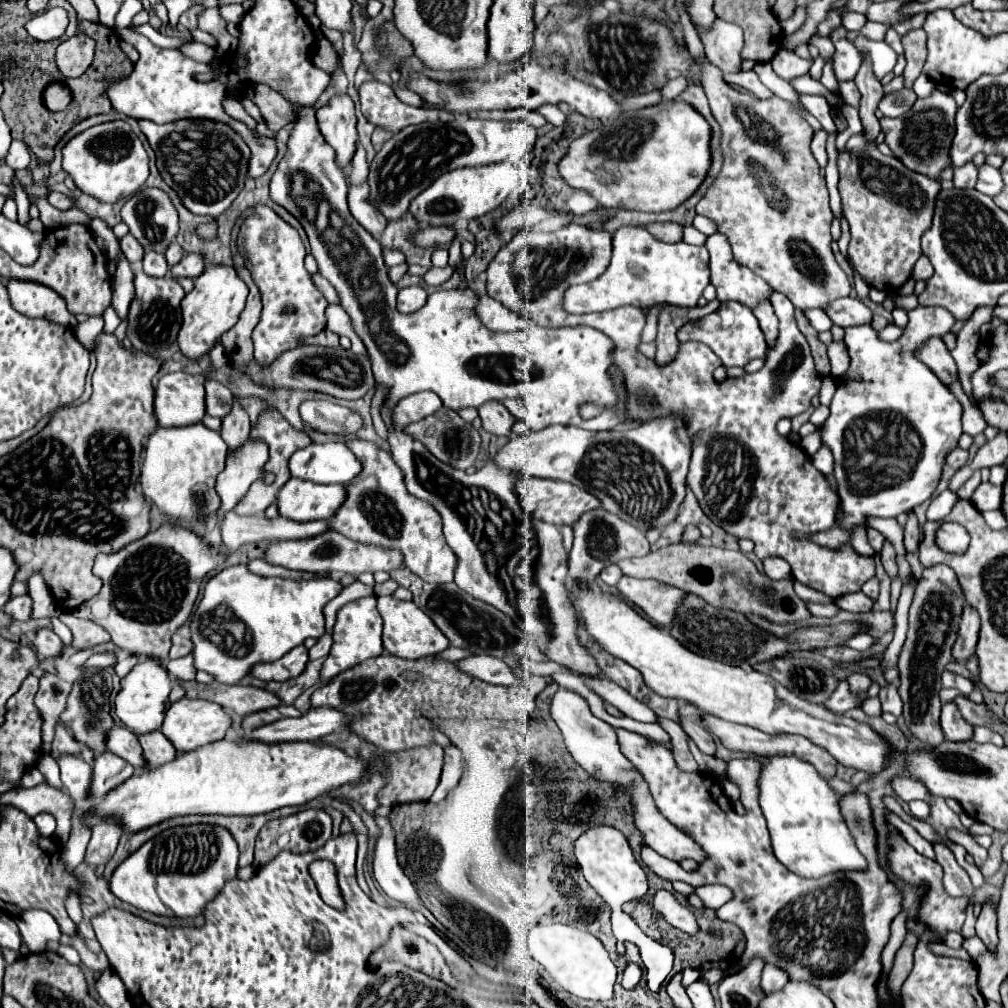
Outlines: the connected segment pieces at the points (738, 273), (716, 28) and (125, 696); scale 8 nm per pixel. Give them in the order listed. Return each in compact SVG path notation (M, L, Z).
M711 234L705 240L705 248L711 254L711 284L717 288L717 298L721 302L737 300L755 310L761 302L771 298L773 288L763 278L735 262L731 246L723 234Z
M715 20L713 28L701 34L707 58L719 66L725 74L739 74L741 70L741 50L743 50L743 32L737 24L725 20Z
M141 660L137 666L121 680L121 690L115 696L115 714L119 720L137 736L155 732L161 728L165 710L169 708L169 692L171 692L171 676L161 662Z

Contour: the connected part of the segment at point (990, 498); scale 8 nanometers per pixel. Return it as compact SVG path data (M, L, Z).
M983 482L971 496L971 502L983 510L997 510L1001 506L1001 486L993 486L991 482Z

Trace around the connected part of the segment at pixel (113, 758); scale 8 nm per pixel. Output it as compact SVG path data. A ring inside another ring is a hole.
M113 752L95 754L93 780L91 780L91 786L89 786L89 798L93 802L103 800L109 790L113 790L121 782L125 782L133 772L135 772L135 768L129 762L125 762L121 756L113 754Z

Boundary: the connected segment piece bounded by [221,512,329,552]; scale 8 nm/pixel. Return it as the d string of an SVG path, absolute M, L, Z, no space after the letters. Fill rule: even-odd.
M227 512L221 522L223 544L235 552L241 544L259 542L259 540L297 540L317 536L329 530L327 522L293 522L285 518L267 520L265 516L239 516Z

